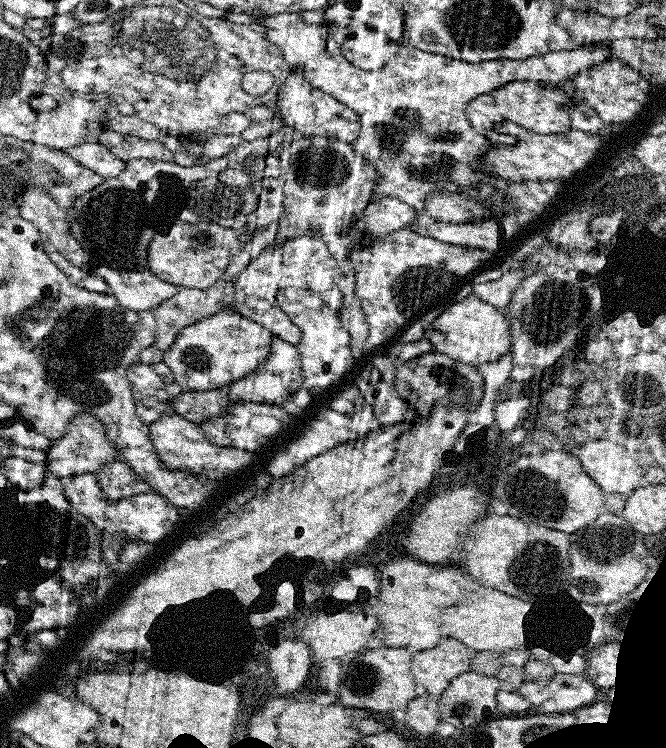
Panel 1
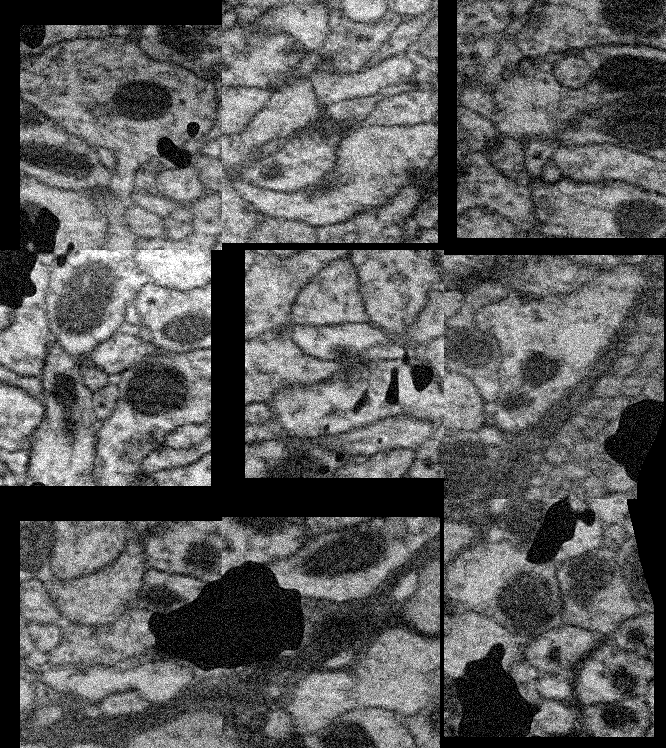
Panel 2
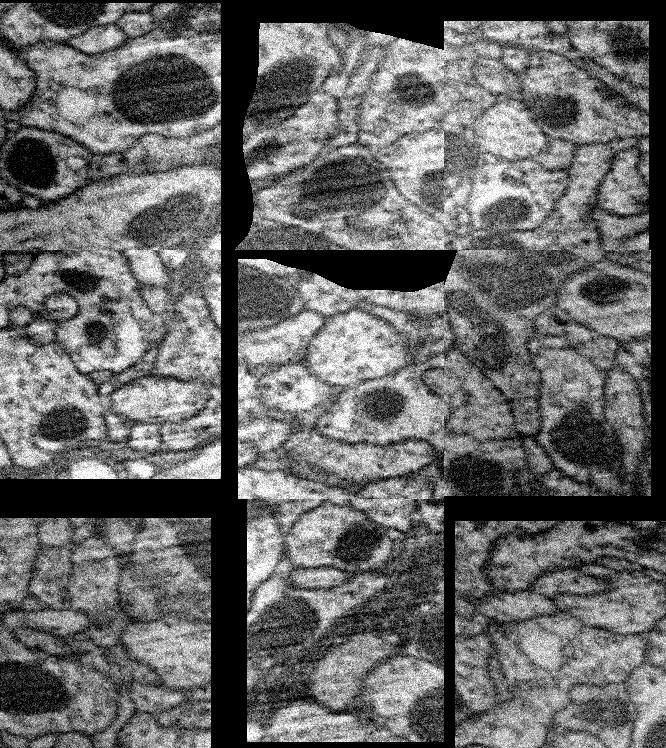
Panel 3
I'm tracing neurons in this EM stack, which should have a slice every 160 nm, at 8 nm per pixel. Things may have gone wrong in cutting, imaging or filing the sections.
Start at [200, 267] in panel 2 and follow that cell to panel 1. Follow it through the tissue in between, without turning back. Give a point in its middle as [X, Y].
[193, 256]

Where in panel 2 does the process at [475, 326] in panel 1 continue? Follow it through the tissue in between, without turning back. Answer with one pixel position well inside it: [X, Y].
[450, 401]

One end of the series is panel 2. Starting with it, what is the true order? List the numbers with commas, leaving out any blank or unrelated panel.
2, 3, 1

